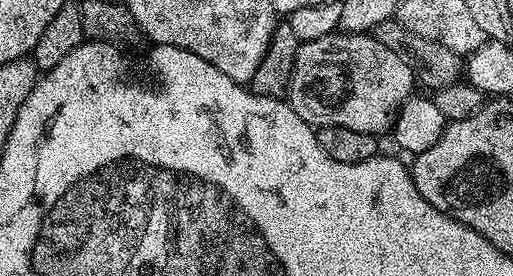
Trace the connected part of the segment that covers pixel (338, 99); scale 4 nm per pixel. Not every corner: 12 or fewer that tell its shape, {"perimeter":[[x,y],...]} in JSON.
{"perimeter":[[369,33],[299,45],[285,97],[312,127],[382,136],[415,67]]}

